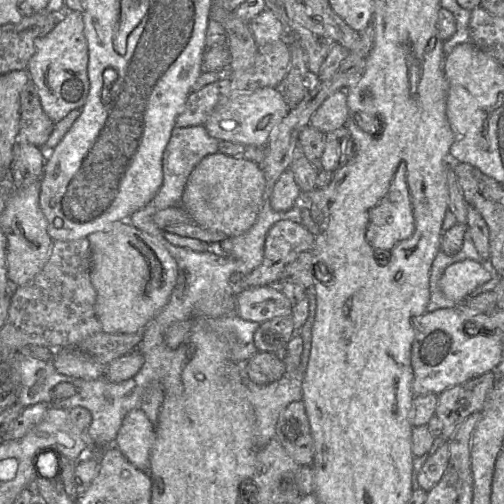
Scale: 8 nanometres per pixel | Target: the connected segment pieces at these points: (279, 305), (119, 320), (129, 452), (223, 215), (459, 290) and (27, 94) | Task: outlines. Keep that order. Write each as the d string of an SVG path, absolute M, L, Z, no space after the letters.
M273 286L249 287L236 294L235 314L262 324L276 317L290 317L293 304Z
M128 220L113 222L87 239L91 250L90 279L96 291L94 308L102 331L111 334L143 331L169 300L178 274L176 261L156 238L135 228Z
M141 407L132 409L123 419L114 445L136 468L148 472L150 451L155 439L155 425Z
M217 151L205 156L190 173L181 206L197 225L235 237L248 231L256 222L264 190L265 178L259 164L244 156L230 156Z
M465 259L448 266L440 278L440 289L448 299L464 302L479 286L492 278L480 262Z
M30 80L20 93L19 139L44 147L54 125L43 111L37 88Z

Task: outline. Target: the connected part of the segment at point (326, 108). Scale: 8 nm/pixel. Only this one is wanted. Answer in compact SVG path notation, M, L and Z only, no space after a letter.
M338 90L319 105L310 118L310 125L326 134L345 126L347 118L347 94L345 90Z

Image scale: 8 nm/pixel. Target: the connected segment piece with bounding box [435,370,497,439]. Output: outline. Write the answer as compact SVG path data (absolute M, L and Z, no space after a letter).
M489 371L438 395L435 414L443 423L441 437L449 439L467 417L482 411L496 378L497 372Z

